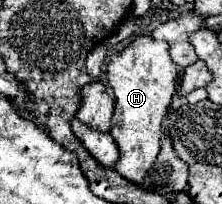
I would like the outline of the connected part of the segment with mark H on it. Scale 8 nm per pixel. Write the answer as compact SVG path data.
M143 34L135 38L123 52L113 54L107 66L107 80L115 94L115 114L111 136L119 146L117 172L123 178L133 182L141 182L149 168L153 166L153 158L157 158L161 134L163 134L163 118L171 106L171 98L175 92L177 66L169 56L169 44L153 40L151 34Z

